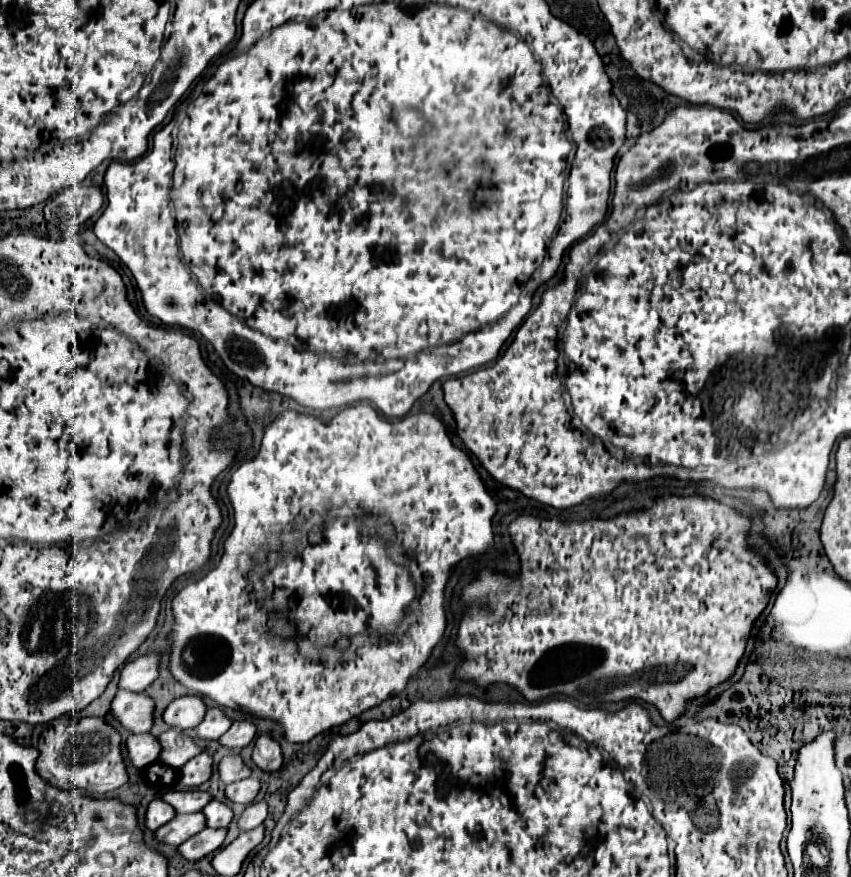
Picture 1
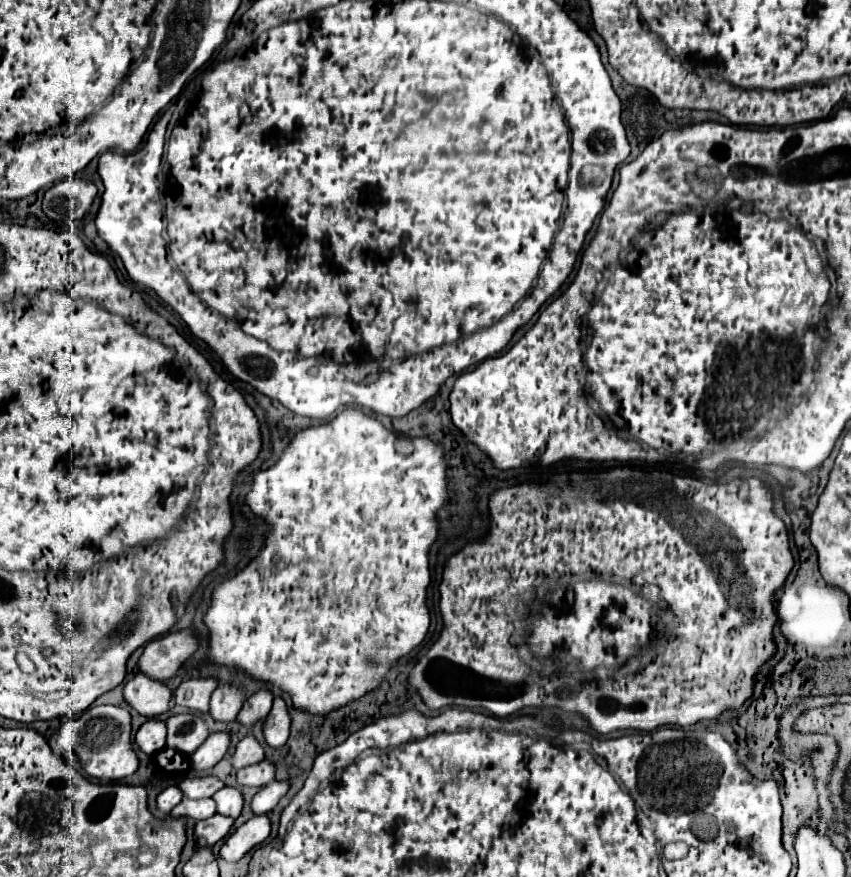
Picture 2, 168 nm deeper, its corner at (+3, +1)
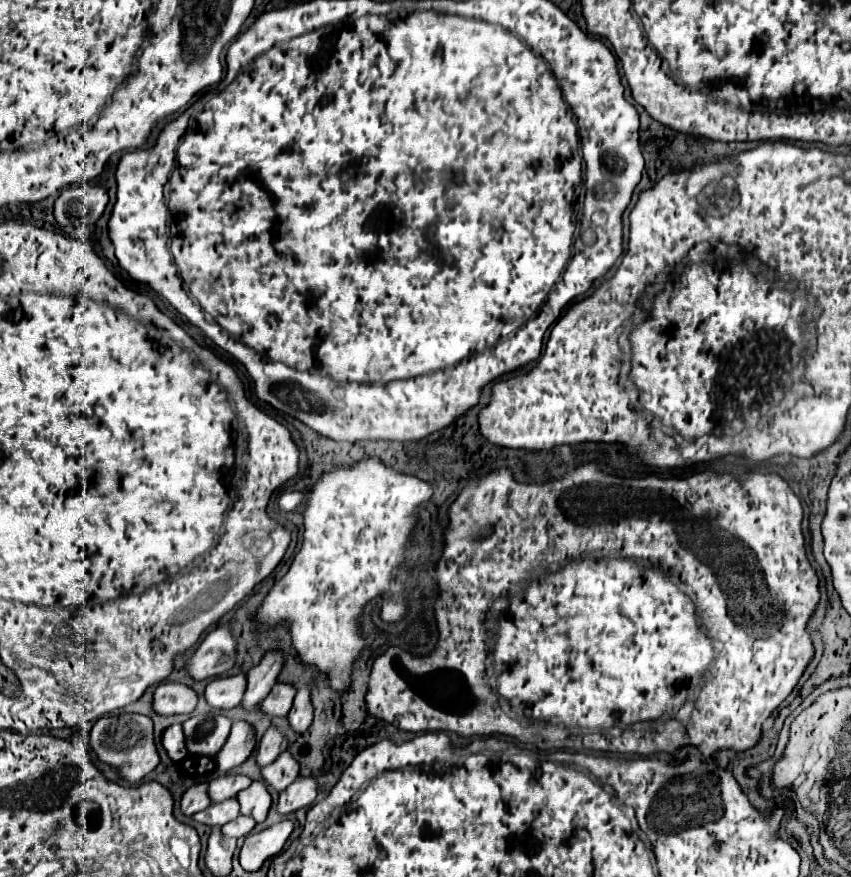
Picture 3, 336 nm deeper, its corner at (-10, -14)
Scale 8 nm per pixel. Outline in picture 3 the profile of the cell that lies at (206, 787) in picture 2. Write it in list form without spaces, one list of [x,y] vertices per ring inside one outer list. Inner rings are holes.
[[[221,776],[209,782],[209,796],[211,802],[223,802],[229,798],[235,798],[241,790],[245,790],[251,784],[247,776]]]

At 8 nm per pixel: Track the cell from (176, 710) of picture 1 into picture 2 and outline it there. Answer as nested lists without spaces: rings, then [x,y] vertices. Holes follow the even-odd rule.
[[[198,677],[182,681],[174,693],[174,703],[200,713],[208,713],[210,695],[216,689],[216,685],[218,685],[216,677]]]

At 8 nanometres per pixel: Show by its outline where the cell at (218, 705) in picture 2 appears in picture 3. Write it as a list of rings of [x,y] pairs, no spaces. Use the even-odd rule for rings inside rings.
[[[269,652],[261,660],[259,666],[255,666],[247,672],[247,690],[241,700],[243,710],[251,712],[251,710],[259,708],[259,704],[265,700],[265,696],[275,686],[281,666],[283,666],[283,658],[277,652]]]

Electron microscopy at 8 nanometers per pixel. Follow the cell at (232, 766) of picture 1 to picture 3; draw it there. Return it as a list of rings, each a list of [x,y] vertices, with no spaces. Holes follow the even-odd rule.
[[[271,726],[271,728],[263,734],[263,738],[261,738],[261,742],[259,742],[255,762],[257,762],[259,768],[263,768],[263,766],[271,764],[271,762],[273,762],[281,752],[285,752],[285,750],[287,750],[287,740],[285,740],[285,736],[283,736],[275,726]]]

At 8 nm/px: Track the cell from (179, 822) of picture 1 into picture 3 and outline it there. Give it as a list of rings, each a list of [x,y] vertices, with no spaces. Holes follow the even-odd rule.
[[[235,798],[219,802],[219,804],[211,804],[209,808],[205,808],[199,814],[193,814],[195,822],[207,824],[207,826],[223,826],[231,820],[235,820],[239,816],[239,804]]]

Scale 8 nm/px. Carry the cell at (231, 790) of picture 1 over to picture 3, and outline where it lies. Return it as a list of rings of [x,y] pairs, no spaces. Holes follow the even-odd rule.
[[[283,752],[273,764],[261,770],[261,776],[271,788],[275,788],[277,792],[283,792],[299,776],[299,764],[293,760],[289,752]]]

